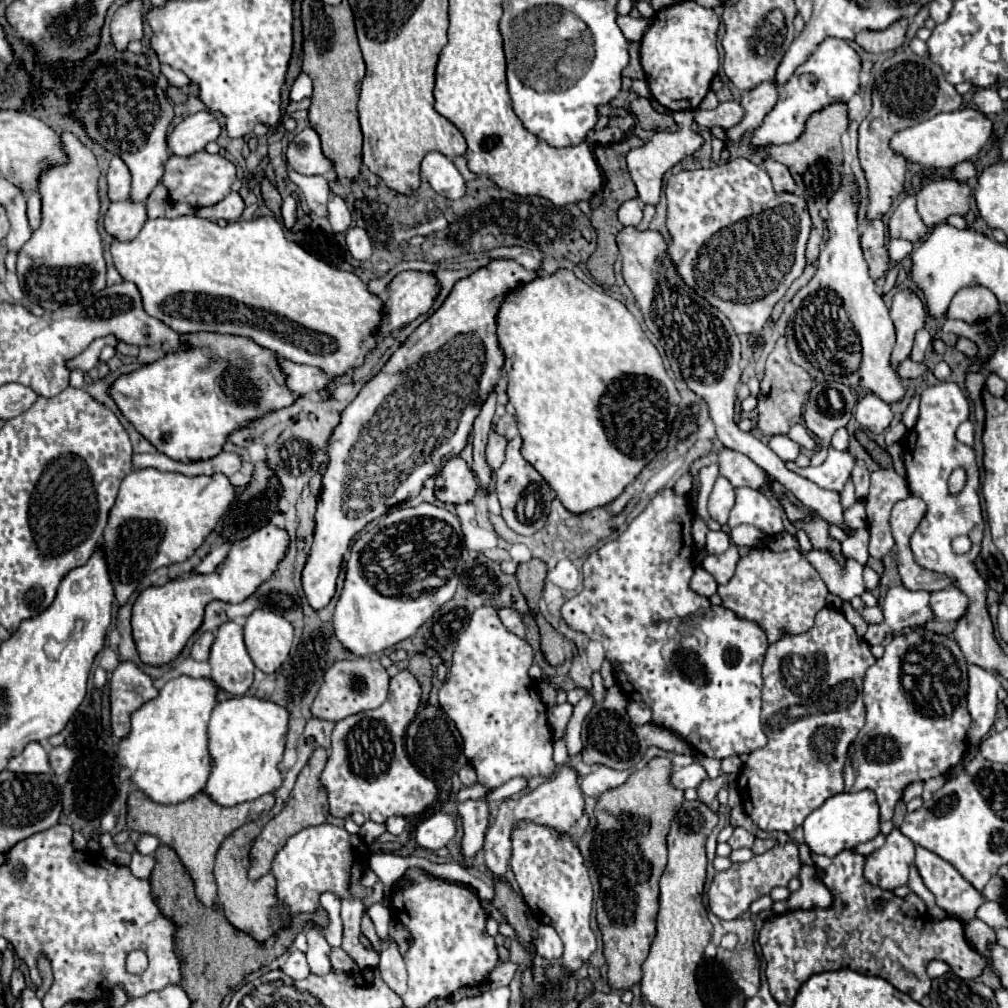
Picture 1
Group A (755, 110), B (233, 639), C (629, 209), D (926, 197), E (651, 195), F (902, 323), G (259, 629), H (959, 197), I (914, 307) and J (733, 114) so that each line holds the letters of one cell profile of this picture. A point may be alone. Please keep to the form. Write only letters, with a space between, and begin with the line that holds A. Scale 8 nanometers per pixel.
A
B
C
D H
E
F I
G
J

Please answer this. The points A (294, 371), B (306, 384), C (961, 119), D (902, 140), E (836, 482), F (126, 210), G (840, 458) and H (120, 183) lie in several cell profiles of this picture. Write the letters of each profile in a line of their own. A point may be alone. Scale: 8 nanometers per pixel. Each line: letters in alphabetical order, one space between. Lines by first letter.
A B
C D
E G
F
H

